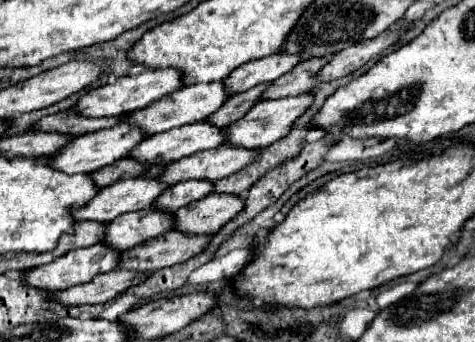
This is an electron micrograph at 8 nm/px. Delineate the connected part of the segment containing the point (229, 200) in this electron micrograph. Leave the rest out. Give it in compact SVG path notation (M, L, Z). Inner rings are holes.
M213 192L207 198L197 200L195 204L179 208L175 212L175 216L179 216L179 228L175 228L175 230L183 230L183 232L191 232L191 234L215 234L215 232L219 232L219 228L223 228L223 224L233 220L243 210L245 210L245 200L241 196Z

